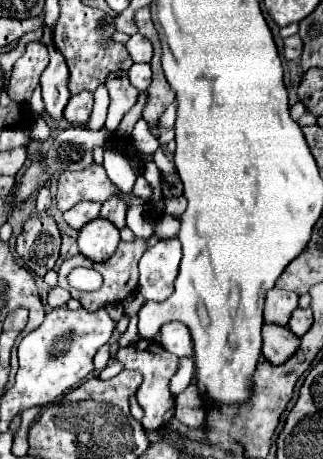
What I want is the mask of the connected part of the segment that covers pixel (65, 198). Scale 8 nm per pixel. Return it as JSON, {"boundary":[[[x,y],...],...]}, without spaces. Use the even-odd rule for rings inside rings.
{"boundary":[[[93,164],[83,172],[63,172],[59,176],[59,188],[55,198],[57,198],[59,210],[65,212],[81,200],[105,202],[113,194],[119,194],[125,202],[129,202],[129,198],[123,196],[117,190],[117,186],[107,178],[105,168],[99,164]]]}

